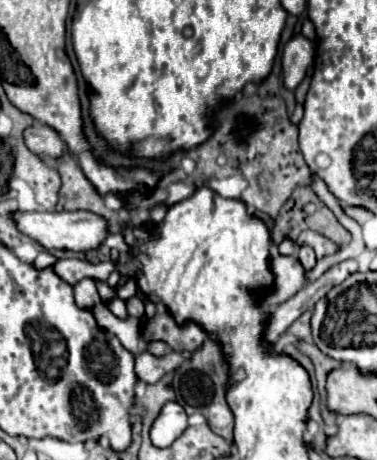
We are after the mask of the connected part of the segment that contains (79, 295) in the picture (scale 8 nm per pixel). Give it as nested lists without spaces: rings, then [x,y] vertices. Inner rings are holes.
[[[90,277],[80,279],[74,285],[74,299],[76,299],[78,307],[82,307],[82,309],[92,309],[94,305],[98,305],[100,303],[100,295],[96,291],[94,279],[90,279]]]

